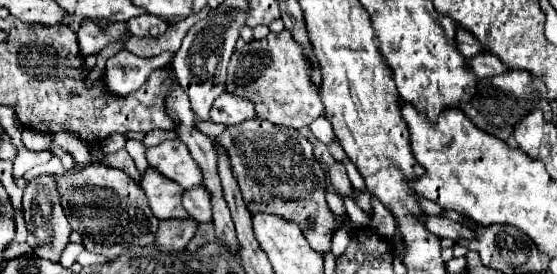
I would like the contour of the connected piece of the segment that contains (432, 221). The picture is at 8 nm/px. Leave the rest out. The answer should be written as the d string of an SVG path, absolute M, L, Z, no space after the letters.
M428 217L424 223L426 223L426 229L430 233L434 233L438 237L450 237L452 241L456 241L456 239L470 239L470 235L472 235L472 231L464 229L462 225L454 223L452 219L446 219L446 217L444 219L442 217Z

